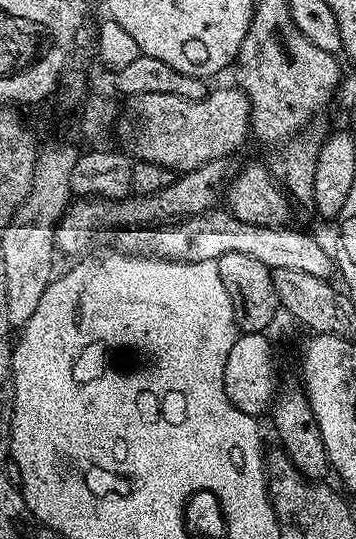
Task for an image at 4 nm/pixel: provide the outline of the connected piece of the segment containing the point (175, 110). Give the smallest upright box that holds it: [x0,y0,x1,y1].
[119,86,251,173]

